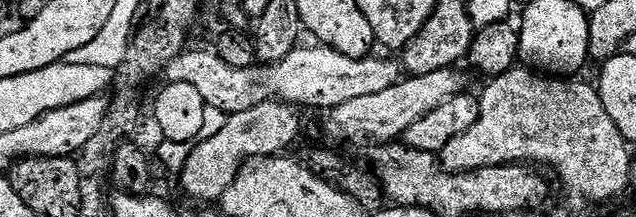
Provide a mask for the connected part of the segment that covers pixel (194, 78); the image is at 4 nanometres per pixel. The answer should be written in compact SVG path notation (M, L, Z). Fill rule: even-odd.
M324 44L314 47L304 48L304 46L298 46L279 62L254 64L245 69L229 66L214 51L191 51L192 49L190 49L182 51L179 57L171 60L171 64L165 68L163 76L168 83L189 84L195 88L198 99L205 106L218 108L218 110L223 111L227 116L250 111L251 108L270 101L283 101L289 105L295 105L304 109L323 108L323 110L330 110L338 107L339 104L345 104L350 100L355 100L356 97L371 96L372 93L383 92L384 89L393 87L403 76L403 70L398 61L396 63L393 60L376 58L376 56L367 58L343 56L338 50L331 49Z

